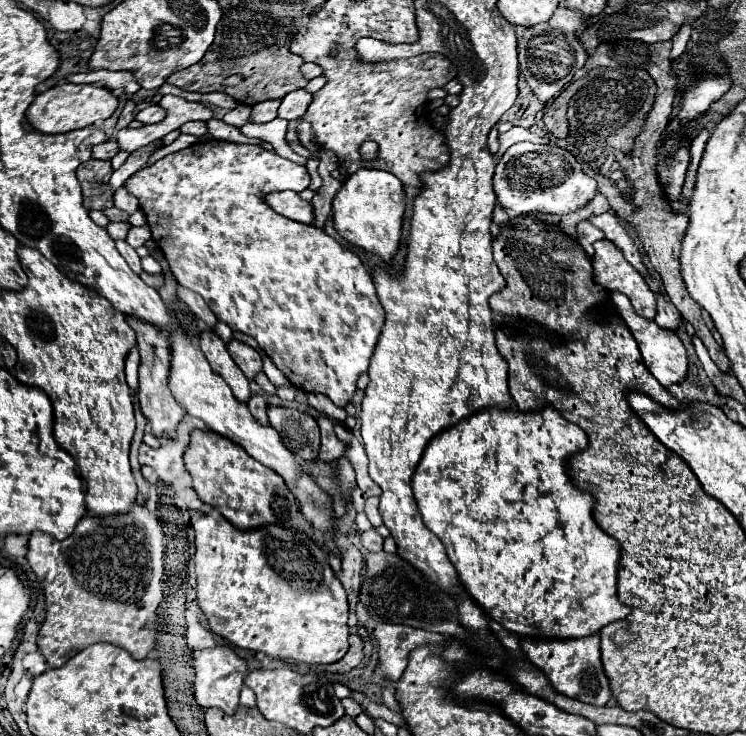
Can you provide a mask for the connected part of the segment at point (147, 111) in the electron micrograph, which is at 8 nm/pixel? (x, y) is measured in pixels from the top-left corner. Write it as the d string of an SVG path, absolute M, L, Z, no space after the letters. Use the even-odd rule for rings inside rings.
M151 104L151 106L143 108L143 110L135 116L135 120L143 122L143 124L157 124L157 122L161 122L165 116L167 116L167 112L165 112L159 104Z

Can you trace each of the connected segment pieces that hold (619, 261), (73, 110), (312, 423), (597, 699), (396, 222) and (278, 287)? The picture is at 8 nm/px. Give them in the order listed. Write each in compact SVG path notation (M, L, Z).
M599 240L593 244L593 280L609 292L625 294L635 312L647 320L655 318L655 294L645 284L643 276L625 260L623 252L609 240Z
M59 84L43 94L37 94L25 116L35 130L43 134L61 134L91 126L99 120L107 120L117 110L117 104L117 98L107 88L99 88L93 84Z
M269 406L269 424L279 432L287 450L299 460L315 460L319 454L319 426L309 412L295 408Z
M597 634L589 638L579 638L579 640L523 640L521 648L527 654L527 658L537 668L543 670L553 690L557 690L559 694L565 694L569 698L575 698L579 702L593 704L593 706L605 706L609 702L611 688L603 672Z
M357 170L343 182L341 190L333 198L333 220L337 232L351 244L379 254L385 262L389 262L399 248L403 210L403 184L391 172L383 170Z
M207 140L207 142L197 142L185 150L179 150L175 154L165 156L163 160L155 162L149 168L143 168L139 172L135 172L125 188L135 194L139 198L139 206L147 216L147 224L151 226L151 234L153 240L157 242L157 246L161 248L165 260L169 262L169 268L175 276L175 280L201 294L203 300L207 302L207 306L211 308L211 312L217 316L219 322L225 322L231 330L243 332L253 336L261 350L275 362L275 366L291 380L293 386L305 390L305 392L317 392L317 394L325 394L327 398L333 400L335 406L345 408L349 404L349 400L353 398L355 390L357 390L357 378L359 374L367 372L369 368L369 360L373 356L381 326L385 322L385 310L375 294L375 286L373 286L373 278L371 274L365 270L363 262L359 260L359 256L355 252L351 252L349 248L341 246L335 238L331 238L329 234L325 234L323 230L319 230L317 226L311 224L299 224L293 222L281 214L275 214L271 210L271 206L267 206L263 202L263 194L275 192L275 190L305 190L309 186L309 172L305 166L295 164L291 160L285 160L281 156L277 156L273 150L265 150L261 146L253 146L253 144L233 144L233 142L223 142L223 140Z

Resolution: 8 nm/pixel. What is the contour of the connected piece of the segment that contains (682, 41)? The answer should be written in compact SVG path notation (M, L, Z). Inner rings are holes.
M685 24L675 36L673 36L673 48L671 48L671 60L675 60L675 58L679 58L681 54L683 54L683 50L685 50L685 44L689 42L689 34L691 34L691 26L689 24Z

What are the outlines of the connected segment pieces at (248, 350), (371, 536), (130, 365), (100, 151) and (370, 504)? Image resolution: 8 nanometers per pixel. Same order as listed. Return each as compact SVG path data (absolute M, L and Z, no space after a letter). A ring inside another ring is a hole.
M231 340L227 344L227 350L231 354L231 358L235 360L235 364L243 370L243 374L251 380L255 378L257 372L261 372L261 356L257 350L253 350L251 346L239 342L239 340Z
M375 528L361 532L361 544L369 550L369 552L381 552L383 550L383 538L375 532Z
M133 348L127 356L127 362L125 362L125 374L127 374L127 384L133 392L137 392L139 384L137 384L137 368L139 368L139 350Z
M107 140L107 142L101 142L93 148L93 158L97 160L111 160L115 154L119 152L119 144L115 140Z
M369 498L369 500L367 500L367 504L365 504L365 514L367 514L369 522L371 522L375 528L383 524L383 522L381 522L381 514L379 514L379 510L377 510L377 506L379 506L379 498Z

